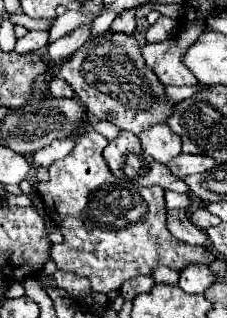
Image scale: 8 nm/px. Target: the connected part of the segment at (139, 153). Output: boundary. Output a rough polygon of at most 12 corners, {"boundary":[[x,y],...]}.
{"boundary":[[133,132],[103,150],[113,176],[189,192],[165,164],[145,158]]}

